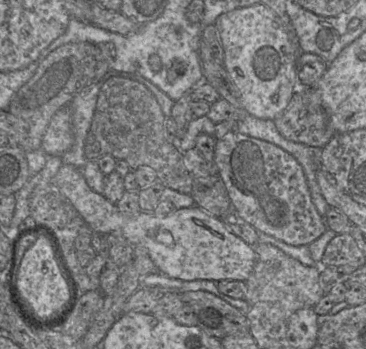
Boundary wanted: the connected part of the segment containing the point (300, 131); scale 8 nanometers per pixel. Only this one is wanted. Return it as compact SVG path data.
M314 87L299 88L274 124L288 140L322 149L336 134Z

